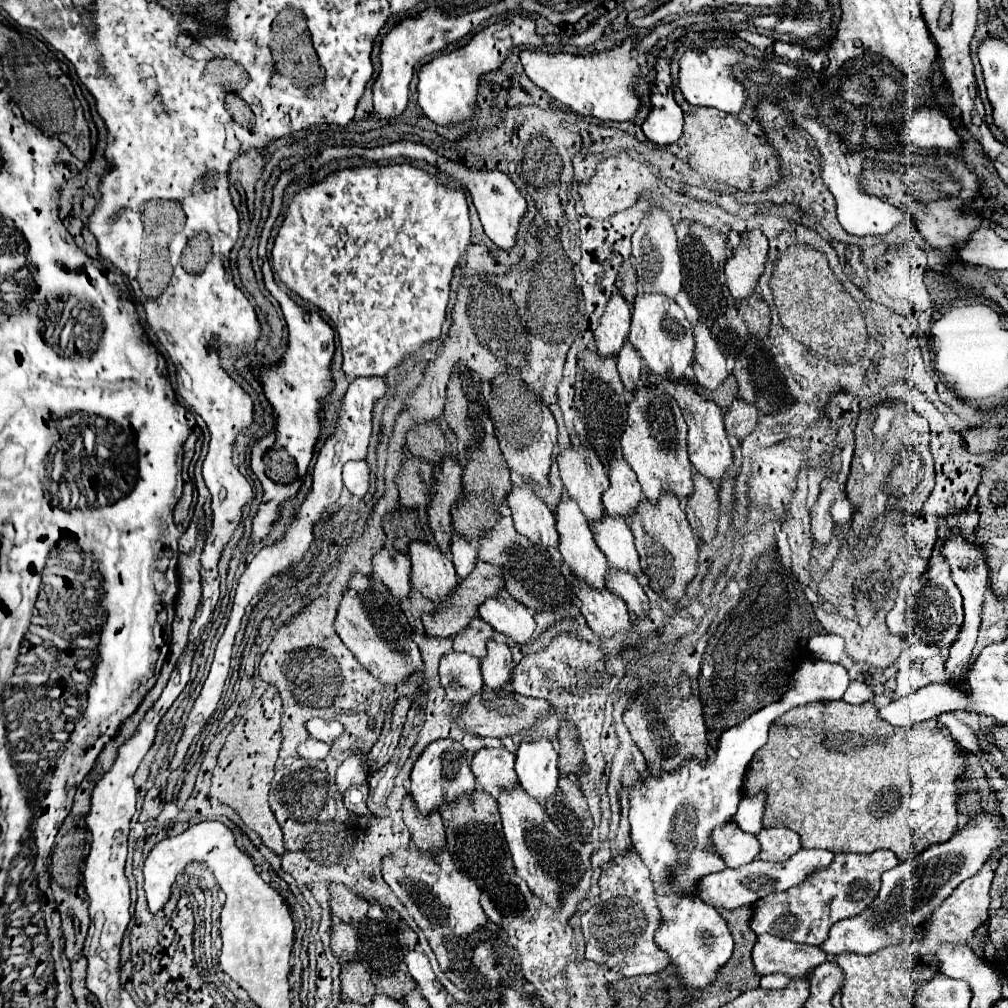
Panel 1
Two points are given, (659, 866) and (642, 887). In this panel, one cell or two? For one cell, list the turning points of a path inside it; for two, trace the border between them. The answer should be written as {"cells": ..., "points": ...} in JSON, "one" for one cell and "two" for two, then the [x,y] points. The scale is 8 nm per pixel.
{"cells":"two","points":[[632,844],[634,844],[634,847],[638,850],[638,855],[641,856],[642,861],[650,870],[657,904],[663,921]]}

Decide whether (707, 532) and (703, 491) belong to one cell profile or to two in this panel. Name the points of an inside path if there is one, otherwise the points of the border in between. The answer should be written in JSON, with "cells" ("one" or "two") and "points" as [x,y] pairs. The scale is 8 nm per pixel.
{"cells":"one","points":[[705,512]]}

